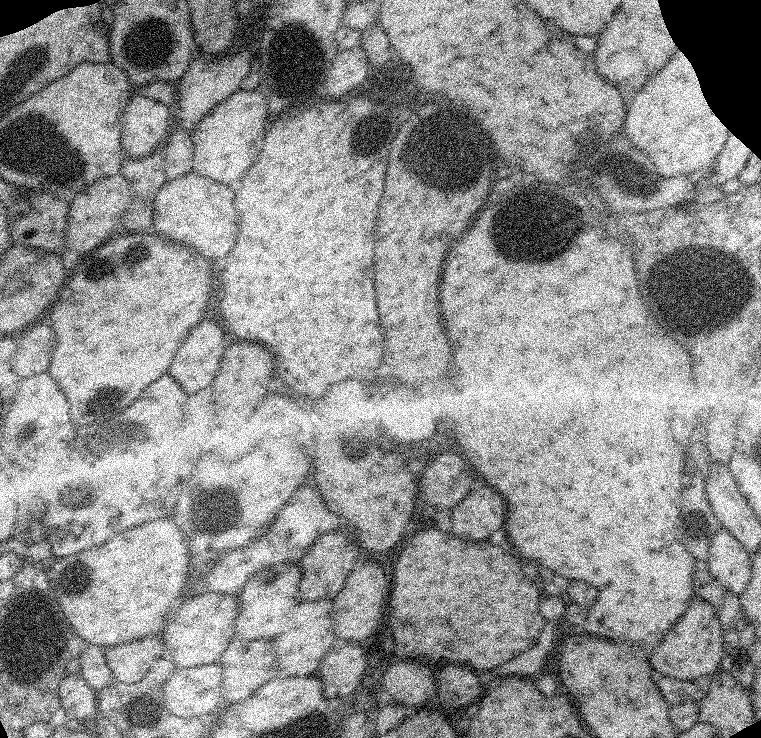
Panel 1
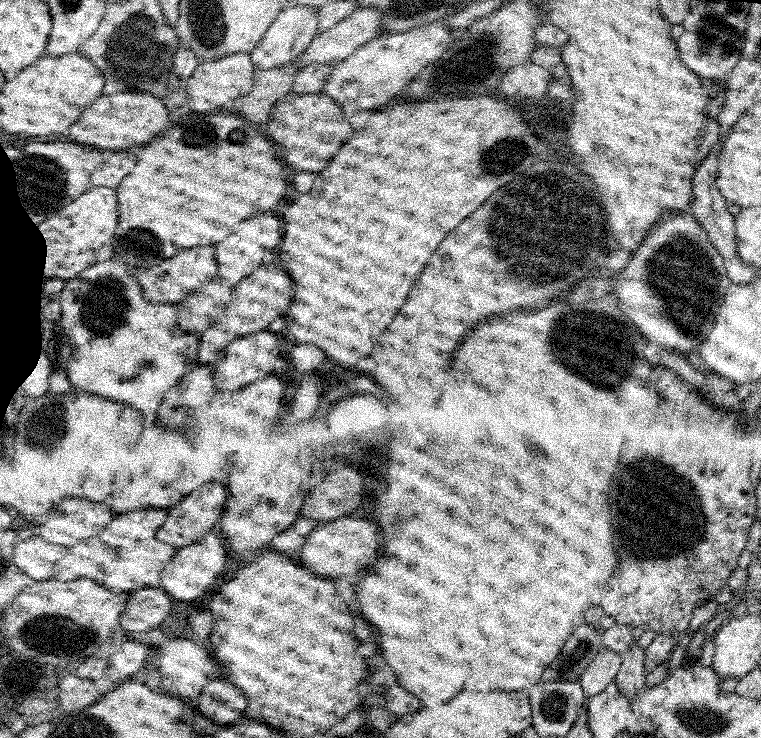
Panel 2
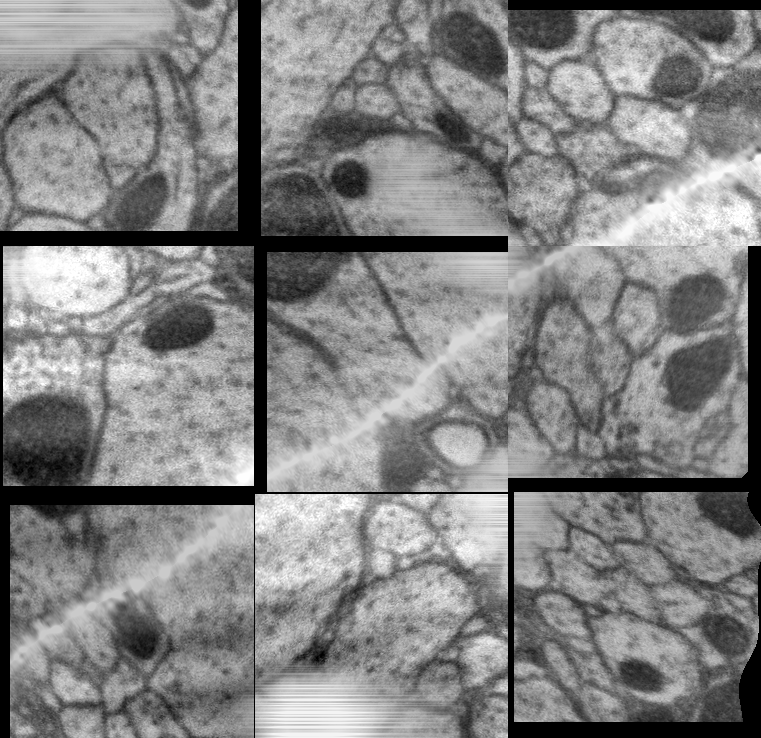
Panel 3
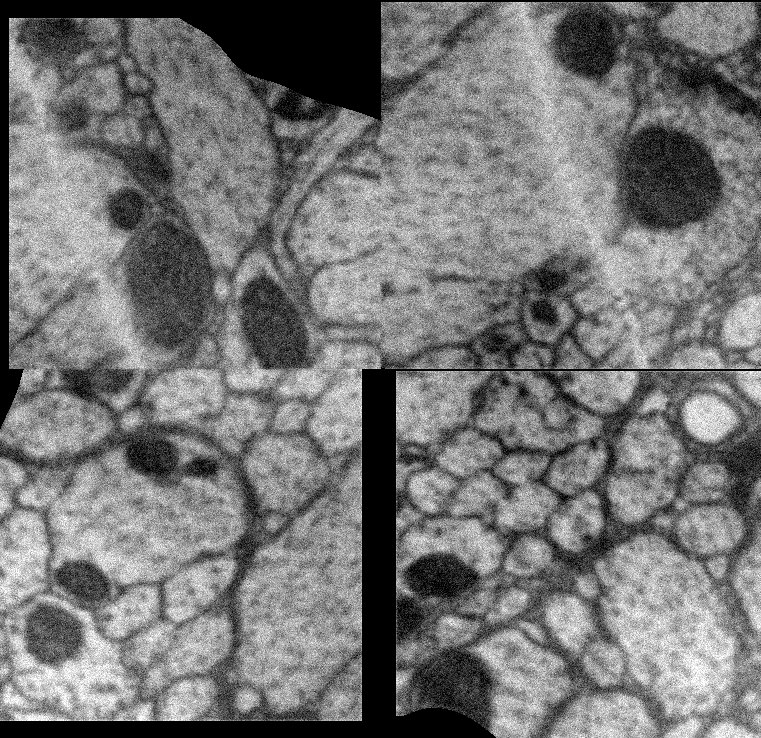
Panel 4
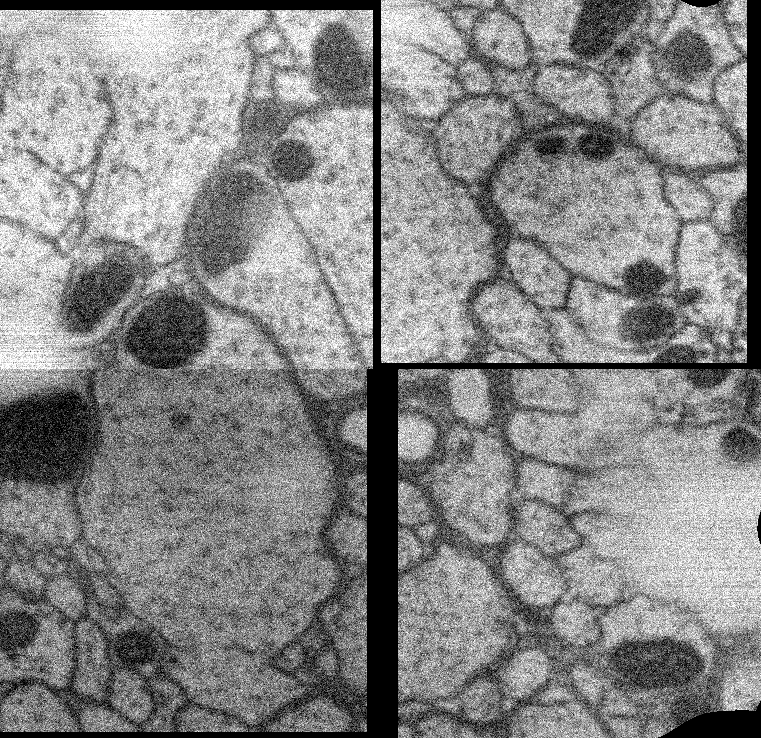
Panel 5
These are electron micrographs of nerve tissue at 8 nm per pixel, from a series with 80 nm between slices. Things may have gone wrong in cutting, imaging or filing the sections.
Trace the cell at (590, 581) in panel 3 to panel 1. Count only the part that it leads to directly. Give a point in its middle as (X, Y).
(309, 638)

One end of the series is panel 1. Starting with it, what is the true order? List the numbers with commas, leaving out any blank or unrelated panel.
1, 5, 2, 4, 3

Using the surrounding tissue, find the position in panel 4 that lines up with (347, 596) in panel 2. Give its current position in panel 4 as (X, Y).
(727, 575)

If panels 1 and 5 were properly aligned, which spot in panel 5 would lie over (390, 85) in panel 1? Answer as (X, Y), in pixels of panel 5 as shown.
(257, 120)

